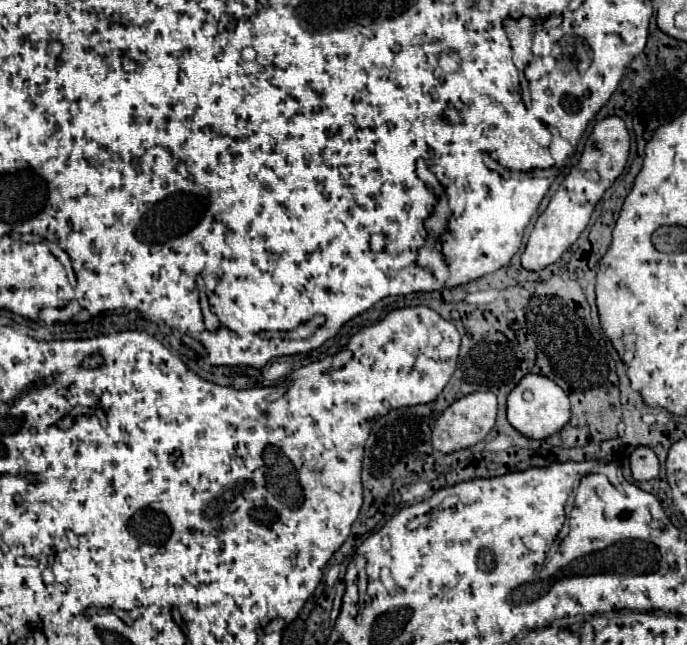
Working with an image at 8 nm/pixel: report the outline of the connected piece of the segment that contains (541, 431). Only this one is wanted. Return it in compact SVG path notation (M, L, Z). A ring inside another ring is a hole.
M528 374L508 394L508 422L528 438L546 438L554 432L558 432L568 420L570 420L568 394L556 382L552 382L548 376Z

